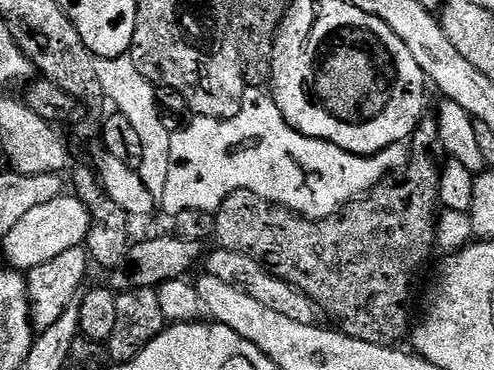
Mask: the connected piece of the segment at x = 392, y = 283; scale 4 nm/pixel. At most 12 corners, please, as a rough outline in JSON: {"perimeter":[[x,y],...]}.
{"perimeter":[[437,119],[323,220],[228,194],[217,243],[401,345],[440,212]]}

